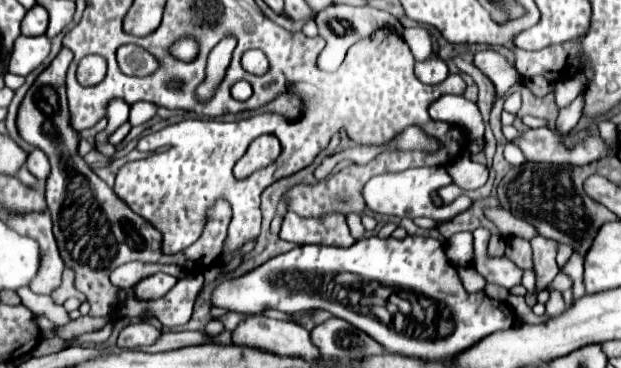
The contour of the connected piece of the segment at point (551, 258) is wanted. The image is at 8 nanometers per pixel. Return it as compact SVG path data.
M534 236L530 240L534 250L534 268L536 268L536 292L542 292L544 286L560 272L556 264L556 244L554 240Z

